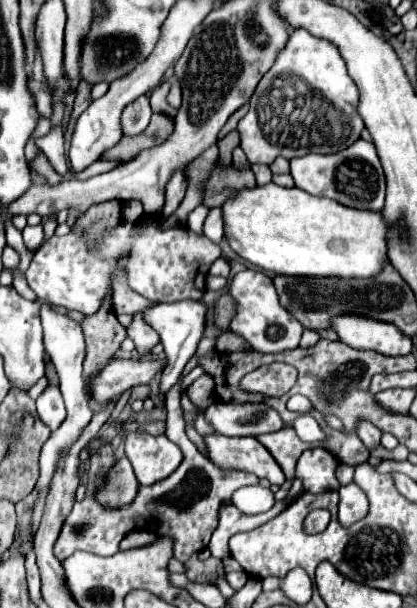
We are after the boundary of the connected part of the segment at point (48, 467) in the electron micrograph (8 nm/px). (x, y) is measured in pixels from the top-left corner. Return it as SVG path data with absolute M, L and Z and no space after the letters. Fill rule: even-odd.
M41 301L41 303L43 303L43 307L41 307L41 323L43 323L45 351L51 357L51 361L53 361L53 365L57 369L57 375L61 379L61 395L63 395L63 401L65 401L65 407L67 407L67 417L61 423L61 427L47 439L47 443L43 445L43 451L41 451L41 459L39 459L41 461L41 475L39 475L39 481L37 481L37 487L39 487L41 495L39 495L39 499L35 503L35 509L33 509L33 529L39 527L39 519L41 519L43 507L45 507L47 487L49 487L51 475L55 473L55 463L59 461L61 453L77 439L79 431L83 431L83 427L91 421L91 415L93 415L93 411L87 405L85 393L83 393L83 389L85 389L85 383L83 383L83 359L85 359L83 329L81 329L81 325L77 321L51 311L47 301Z

